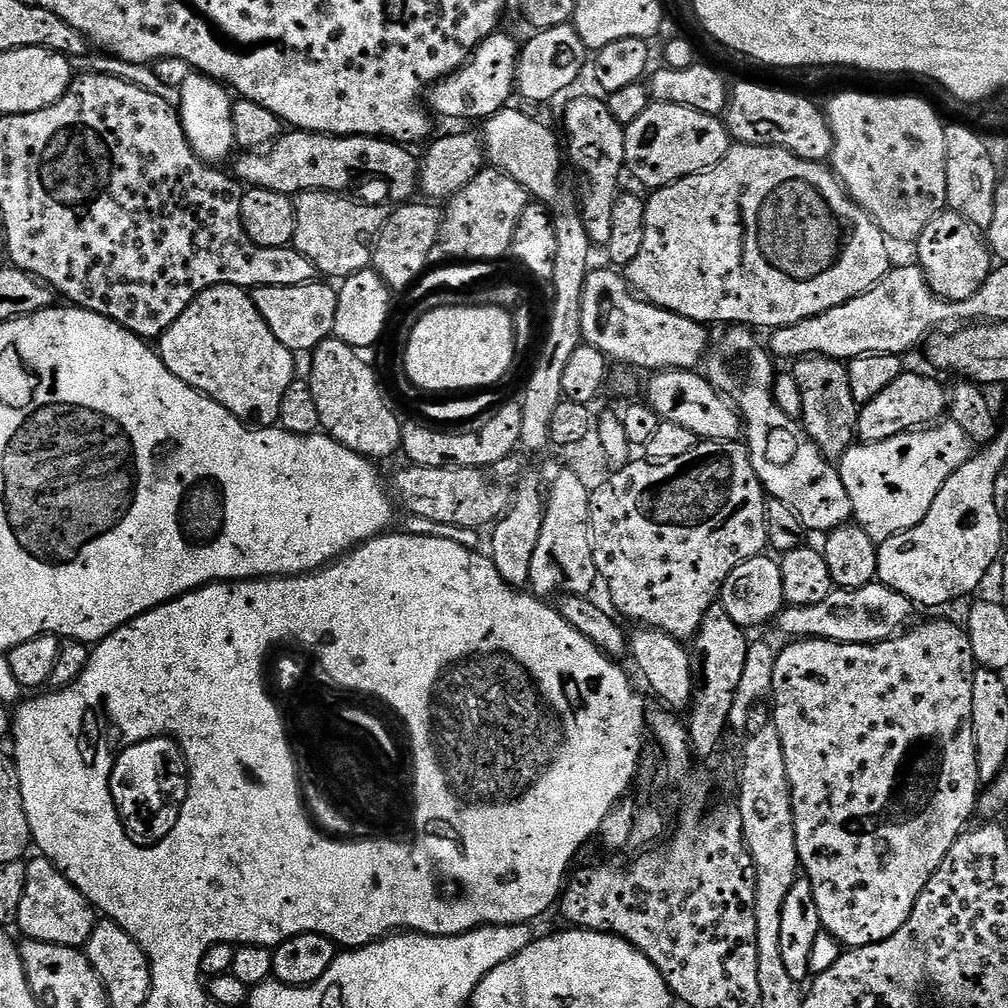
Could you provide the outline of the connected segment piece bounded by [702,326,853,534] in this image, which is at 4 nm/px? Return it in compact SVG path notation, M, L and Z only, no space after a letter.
M732 326L720 341L711 345L710 351L703 361L702 372L709 384L716 387L721 396L727 398L734 405L742 417L742 436L754 470L762 482L765 493L778 502L786 502L794 514L804 523L809 533L820 532L827 534L853 519L850 494L846 494L846 486L842 486L840 469L833 461L827 460L814 446L814 442L804 433L800 420L791 420L778 406L774 386L778 369L775 368L774 357L767 347L760 345L755 331L747 326Z

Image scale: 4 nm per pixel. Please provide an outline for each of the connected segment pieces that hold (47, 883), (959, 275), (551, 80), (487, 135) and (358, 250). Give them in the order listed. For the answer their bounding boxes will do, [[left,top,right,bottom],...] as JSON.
[[15,858,98,949],[916,210,994,301],[518,23,590,104],[482,106,566,202],[294,192,389,278]]

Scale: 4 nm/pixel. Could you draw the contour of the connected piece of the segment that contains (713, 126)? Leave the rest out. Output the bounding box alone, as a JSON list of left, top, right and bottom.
[624,102,734,190]

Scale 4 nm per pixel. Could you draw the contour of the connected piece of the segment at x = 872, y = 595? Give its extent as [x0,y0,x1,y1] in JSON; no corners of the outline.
[774,582,914,644]

